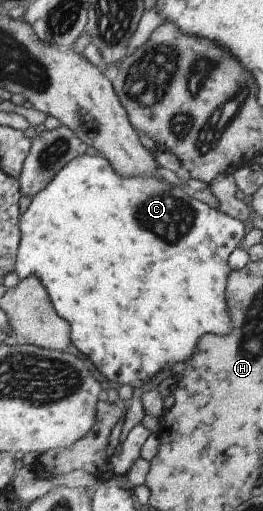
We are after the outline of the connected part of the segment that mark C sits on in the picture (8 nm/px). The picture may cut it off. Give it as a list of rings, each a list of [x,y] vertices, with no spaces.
[[[101,153],[96,156],[86,155],[75,159],[69,167],[65,167],[47,189],[43,189],[37,197],[34,197],[32,204],[23,214],[21,226],[22,246],[16,269],[20,279],[37,275],[43,281],[52,295],[57,313],[71,323],[74,345],[92,361],[109,382],[120,385],[130,384],[137,389],[150,382],[167,367],[173,366],[173,371],[176,373],[183,363],[193,359],[205,335],[212,333],[212,335],[227,337],[235,331],[235,319],[227,297],[230,275],[233,271],[233,267],[229,268],[229,259],[247,237],[247,227],[243,221],[235,219],[233,215],[220,211],[219,207],[198,200],[191,189],[177,187],[164,178],[123,177],[119,175],[107,156]]]

